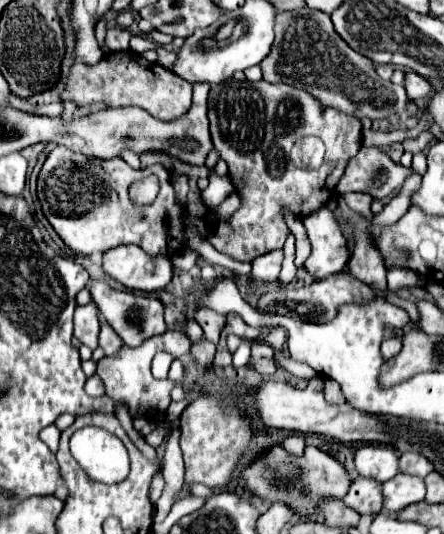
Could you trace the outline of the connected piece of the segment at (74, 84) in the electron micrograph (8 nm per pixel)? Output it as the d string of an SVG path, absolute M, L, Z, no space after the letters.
M127 50L127 52L111 52L95 66L73 64L69 68L69 80L61 90L59 98L63 102L67 100L75 102L77 108L103 102L109 108L139 106L145 108L155 118L179 118L191 106L191 86L171 70L159 64L151 64L145 58L139 58L139 54L135 52L129 54Z

